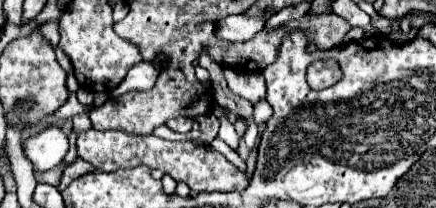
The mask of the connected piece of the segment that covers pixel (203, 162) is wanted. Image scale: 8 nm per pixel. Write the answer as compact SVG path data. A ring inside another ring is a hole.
M88 130L78 136L76 142L78 156L90 162L96 170L114 172L120 168L136 168L136 166L150 166L170 174L174 180L182 180L190 186L192 192L234 192L246 190L248 178L242 170L232 166L220 152L212 150L210 146L196 146L194 142L170 142L158 138L154 134L140 136L140 134L126 134L124 130Z

